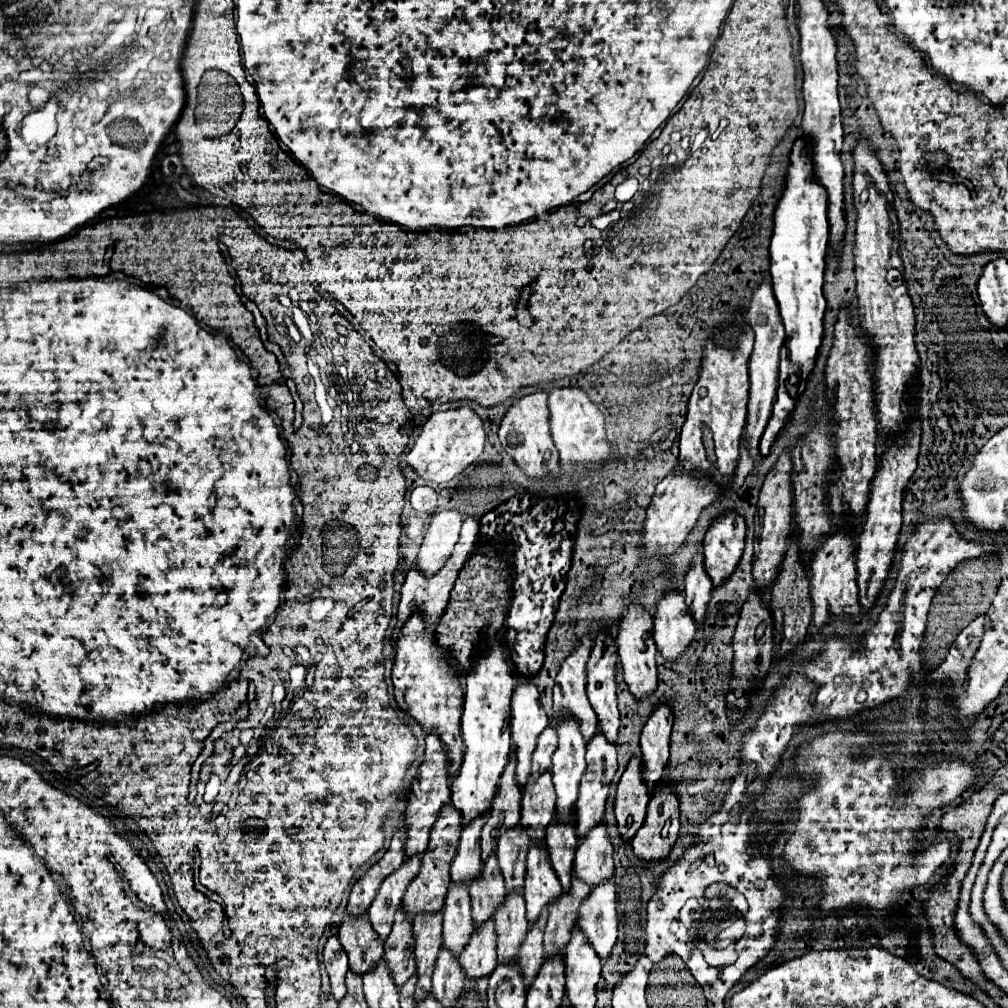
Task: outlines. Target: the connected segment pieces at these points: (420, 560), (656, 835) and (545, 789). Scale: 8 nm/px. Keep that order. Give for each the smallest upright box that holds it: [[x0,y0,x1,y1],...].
[[417,509,463,577],[631,781,679,861],[521,771,555,839]]

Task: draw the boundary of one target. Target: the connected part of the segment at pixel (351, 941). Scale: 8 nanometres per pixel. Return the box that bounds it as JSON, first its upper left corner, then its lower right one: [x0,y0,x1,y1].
[339,915,383,975]

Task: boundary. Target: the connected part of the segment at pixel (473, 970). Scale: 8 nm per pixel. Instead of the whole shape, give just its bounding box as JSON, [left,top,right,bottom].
[459,919,497,977]

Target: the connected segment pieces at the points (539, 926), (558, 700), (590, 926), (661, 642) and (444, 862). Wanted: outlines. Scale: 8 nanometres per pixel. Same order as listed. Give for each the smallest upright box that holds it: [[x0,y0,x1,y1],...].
[[519,915,545,987],[553,635,597,741],[579,877,617,959],[653,589,695,659],[403,805,463,915]]

